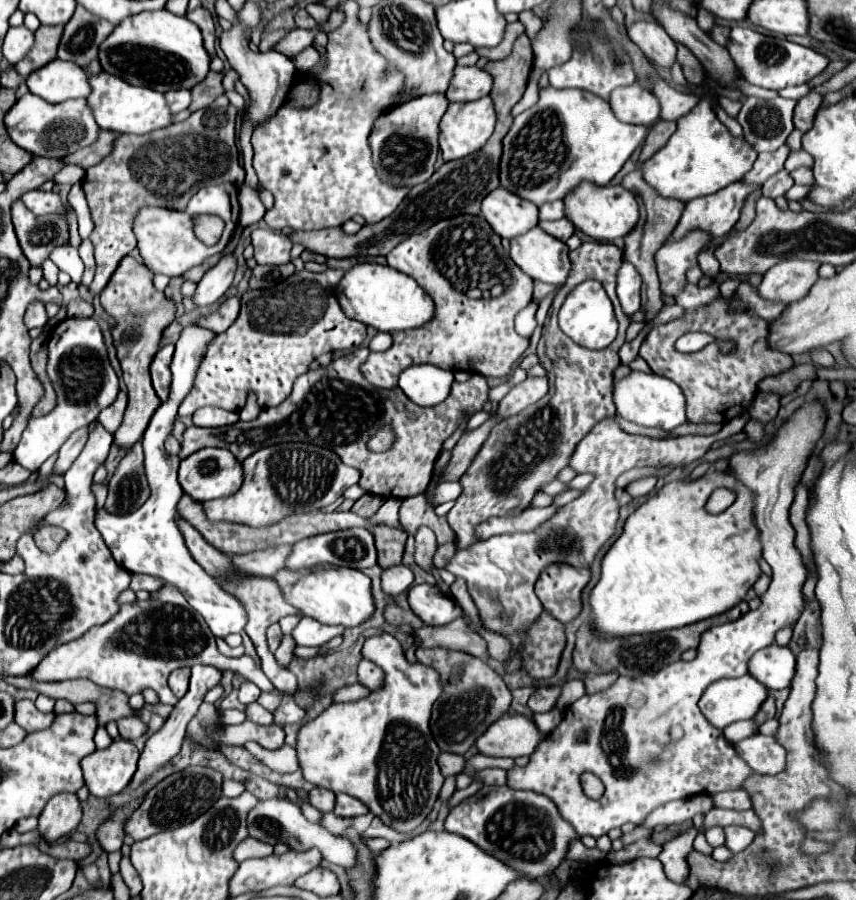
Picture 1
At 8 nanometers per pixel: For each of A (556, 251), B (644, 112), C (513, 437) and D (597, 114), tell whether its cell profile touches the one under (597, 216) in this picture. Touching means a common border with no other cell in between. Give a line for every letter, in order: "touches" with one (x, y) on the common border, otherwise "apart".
A: apart
B: apart
C: touches (599, 240)
D: touches (588, 182)

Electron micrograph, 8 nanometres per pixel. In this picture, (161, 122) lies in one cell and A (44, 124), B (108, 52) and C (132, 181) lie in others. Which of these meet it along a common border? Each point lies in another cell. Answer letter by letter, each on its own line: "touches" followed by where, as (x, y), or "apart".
A: touches (93, 115)
B: touches (132, 84)
C: touches (147, 132)

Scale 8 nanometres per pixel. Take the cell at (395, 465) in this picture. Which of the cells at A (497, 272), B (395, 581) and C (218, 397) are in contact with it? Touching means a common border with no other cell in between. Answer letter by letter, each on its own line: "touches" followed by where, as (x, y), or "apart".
A: touches (368, 380)
B: apart
C: touches (290, 393)

